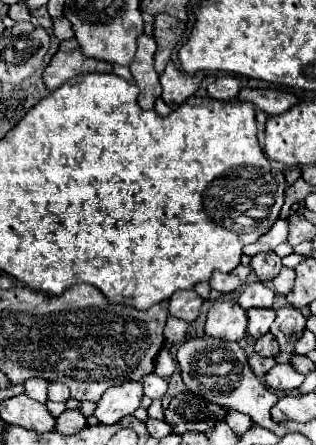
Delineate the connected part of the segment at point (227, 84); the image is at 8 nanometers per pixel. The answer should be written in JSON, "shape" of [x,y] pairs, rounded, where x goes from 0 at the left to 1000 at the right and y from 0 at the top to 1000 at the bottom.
{"shape":[[[696,169],[671,191],[658,191],[658,213],[690,227],[741,222],[759,204],[759,182],[741,169]]]}

